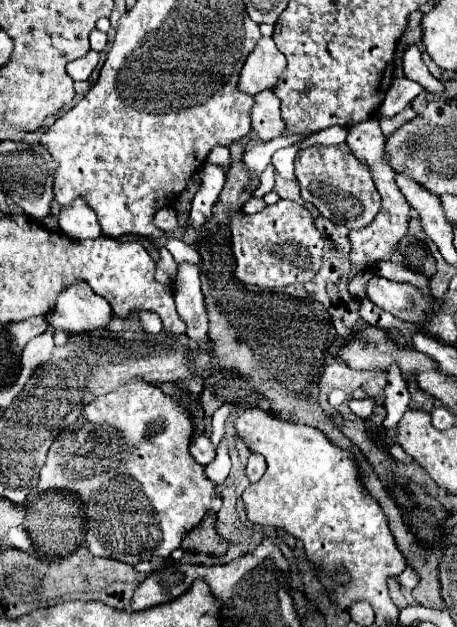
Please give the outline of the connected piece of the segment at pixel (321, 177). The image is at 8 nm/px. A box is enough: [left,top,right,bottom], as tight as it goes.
[296,142,374,228]

